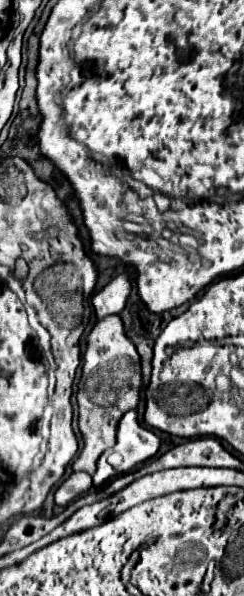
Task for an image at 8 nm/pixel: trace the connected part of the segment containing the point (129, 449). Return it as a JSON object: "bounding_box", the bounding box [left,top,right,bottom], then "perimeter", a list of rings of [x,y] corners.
{"bounding_box":[92,411,160,487],"perimeter":[[[128,411],[120,419],[116,445],[104,451],[98,461],[98,469],[92,475],[94,485],[100,487],[110,479],[128,473],[138,463],[144,463],[150,457],[154,457],[158,449],[160,449],[160,437],[140,423],[138,411]]]}

